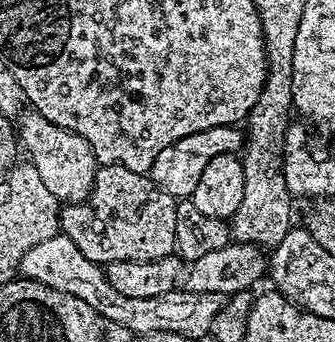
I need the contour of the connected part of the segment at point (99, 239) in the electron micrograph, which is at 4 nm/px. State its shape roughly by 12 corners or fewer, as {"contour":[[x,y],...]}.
{"contour":[[98,166],[59,227],[108,265],[174,254],[178,200],[148,174]]}

